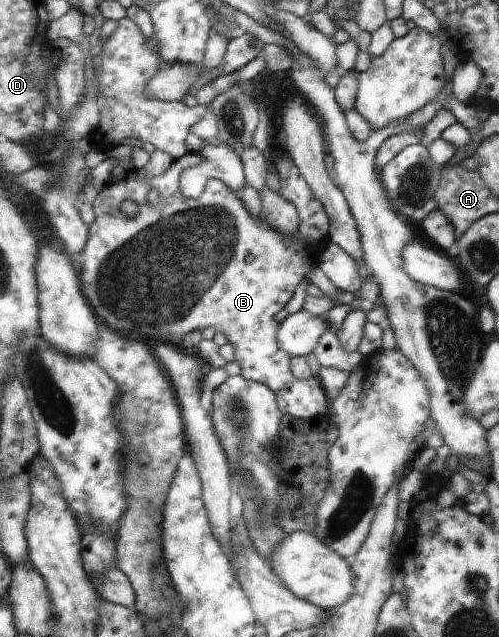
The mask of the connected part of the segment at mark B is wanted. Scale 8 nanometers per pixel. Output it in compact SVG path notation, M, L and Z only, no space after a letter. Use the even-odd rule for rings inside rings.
M272 149L269 152L271 153L271 163L274 164L275 169L274 171L277 172L277 175L279 175L280 179L280 189L278 190L278 194L285 199L285 201L291 202L297 210L298 216L300 217L300 224L299 227L297 228L297 233L296 236L294 237L294 241L292 240L292 237L289 234L284 234L283 232L280 232L277 228L274 228L267 220L263 220L263 217L257 218L253 217L253 215L249 215L249 211L243 207L243 203L239 201L239 197L235 195L235 190L232 190L228 185L225 185L222 181L219 180L211 180L209 183L206 183L206 188L202 191L202 194L197 198L186 198L183 194L183 190L180 188L180 177L181 177L181 172L183 170L187 170L189 168L195 167L198 163L201 163L202 160L202 155L199 152L187 152L183 157L180 157L179 159L174 160L174 162L171 164L171 167L165 171L165 173L161 173L161 175L155 176L155 177L145 177L145 176L139 176L137 175L137 169L133 169L129 172L126 173L126 176L124 177L123 180L117 180L116 182L111 182L109 185L102 187L99 190L99 193L96 197L96 199L93 202L93 209L95 213L95 220L91 223L92 225L92 231L90 234L92 235L92 239L88 241L84 251L81 253L79 256L83 256L85 259L85 263L83 263L83 270L81 270L81 277L82 277L82 284L81 284L81 289L85 293L86 297L88 298L88 301L92 303L93 307L96 309L96 312L98 313L98 317L100 317L101 321L103 321L103 324L107 324L109 327L113 325L113 329L121 329L121 333L129 333L131 337L137 337L137 339L153 339L153 341L167 341L167 343L173 343L175 345L181 345L187 344L187 340L190 337L190 333L193 333L193 330L195 329L200 329L201 331L205 329L206 327L214 327L218 332L224 333L227 336L227 339L229 342L233 343L233 345L236 347L236 360L238 364L241 364L242 370L240 371L241 375L244 378L248 378L249 380L253 380L256 382L261 382L262 384L265 384L268 386L270 390L273 390L273 393L277 394L277 401L280 403L280 409L281 411L285 413L289 413L289 415L293 415L293 417L298 417L299 419L302 420L311 420L315 419L316 416L323 416L327 413L329 413L330 409L330 403L328 401L328 396L327 393L325 393L325 389L323 388L323 384L319 379L317 378L316 375L312 375L311 377L308 377L307 379L300 380L299 378L295 377L292 373L292 357L294 356L293 354L289 354L285 351L285 349L281 349L281 345L278 344L278 329L281 327L281 313L285 313L285 309L289 309L289 305L293 305L293 297L297 297L297 289L301 289L301 285L305 285L305 281L309 282L309 264L314 263L315 261L319 261L321 253L325 251L325 247L331 243L331 237L329 233L330 229L330 219L328 217L328 212L324 208L324 204L321 200L317 199L315 196L315 193L313 193L313 189L311 186L304 180L303 174L300 172L298 169L297 165L295 162L291 159L285 159L285 157L289 157L289 155L285 154L285 156L281 152L277 152L276 154L274 153L274 150L279 150L279 149ZM151 188L155 188L158 190L159 195L160 195L160 203L153 205L152 203L149 203L147 201L147 194L148 191ZM124 201L132 201L133 203L136 203L138 206L138 212L131 217L127 217L125 214L121 213L119 211L121 204Z

